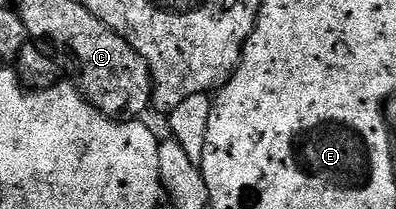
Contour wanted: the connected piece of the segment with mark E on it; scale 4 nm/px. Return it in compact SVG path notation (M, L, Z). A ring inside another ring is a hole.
M344 115L336 119L324 119L324 123L315 123L313 127L304 127L304 131L296 131L296 136L292 138L292 163L296 163L296 171L300 171L300 175L308 175L308 179L316 179L316 183L324 183L324 187L336 187L336 191L348 191L358 186L368 187L368 183L372 183L372 151L368 151L368 139L364 139L364 135L360 135L360 131L352 127L352 123L346 122Z

